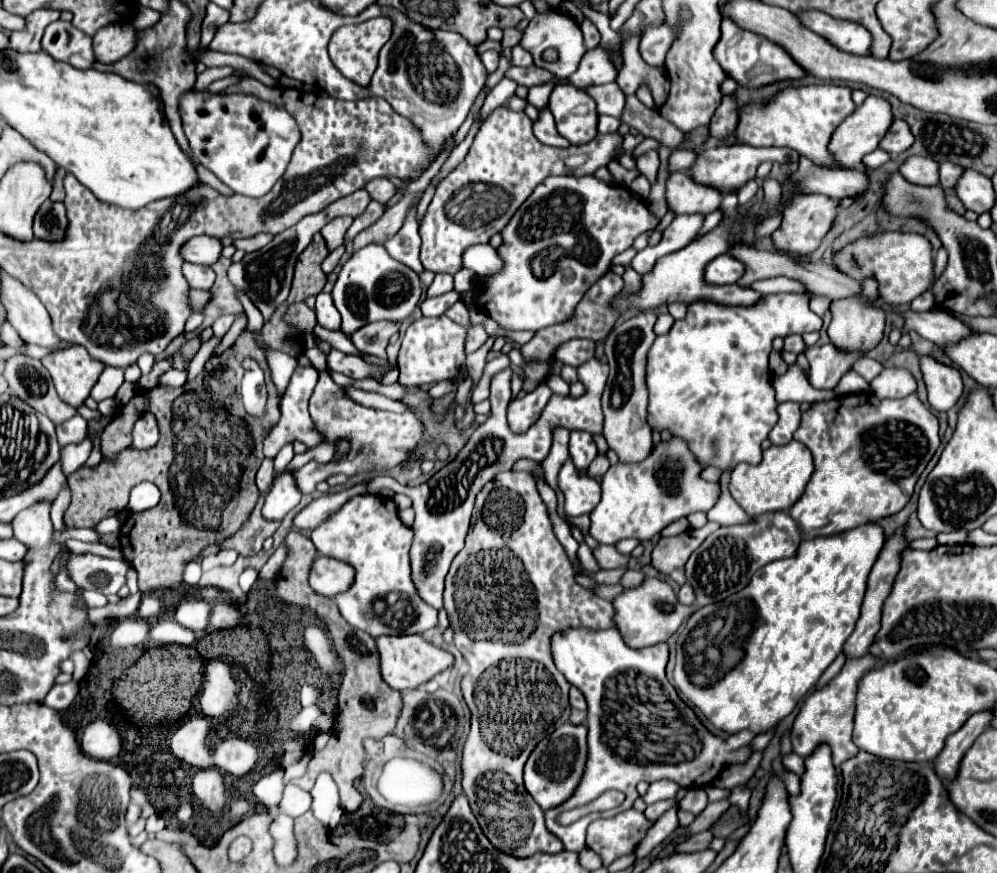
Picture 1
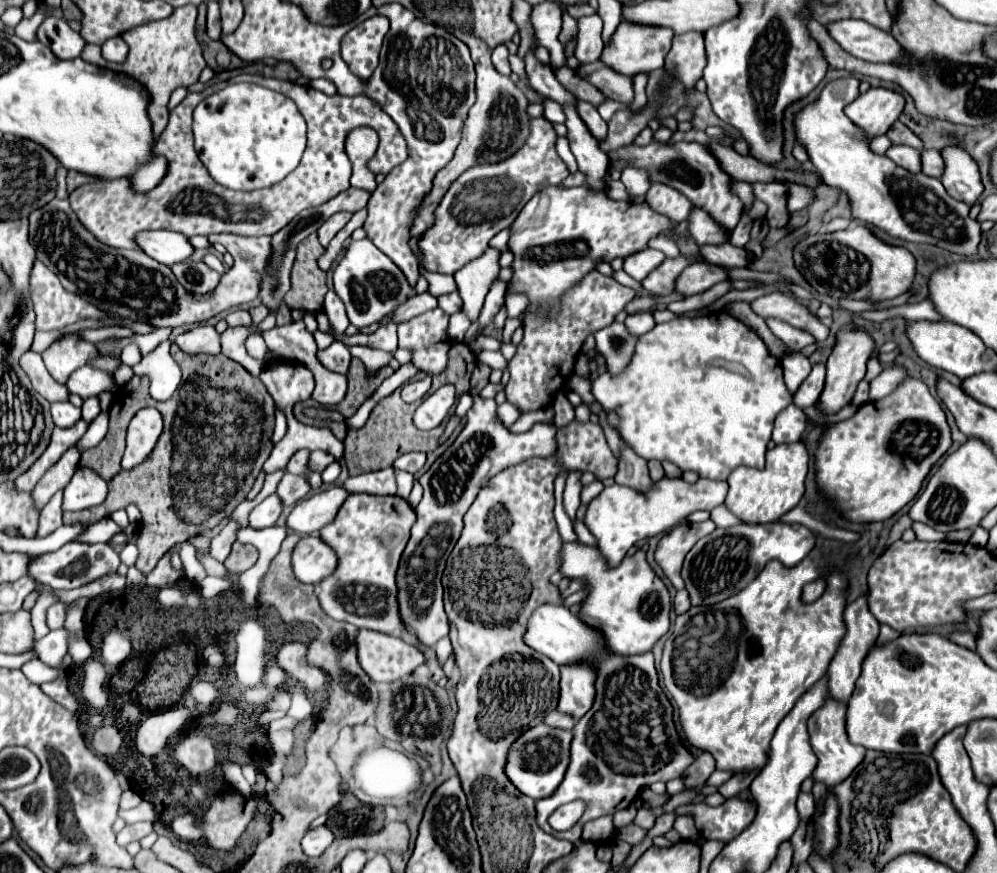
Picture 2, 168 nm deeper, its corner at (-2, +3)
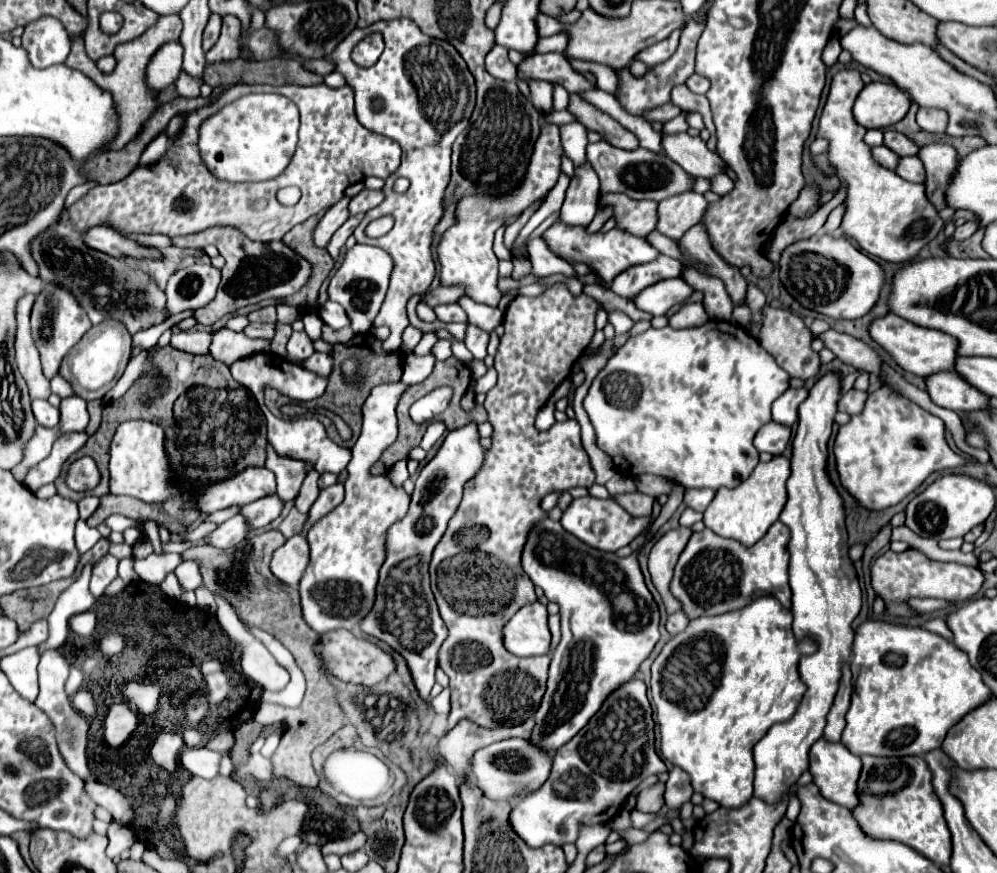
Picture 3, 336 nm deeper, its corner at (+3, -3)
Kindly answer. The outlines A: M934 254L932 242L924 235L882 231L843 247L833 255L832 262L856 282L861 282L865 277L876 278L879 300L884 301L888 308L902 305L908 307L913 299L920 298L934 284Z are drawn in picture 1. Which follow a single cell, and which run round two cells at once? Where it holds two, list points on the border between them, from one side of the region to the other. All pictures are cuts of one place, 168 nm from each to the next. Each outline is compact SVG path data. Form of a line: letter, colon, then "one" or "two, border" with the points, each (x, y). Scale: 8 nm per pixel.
A: one

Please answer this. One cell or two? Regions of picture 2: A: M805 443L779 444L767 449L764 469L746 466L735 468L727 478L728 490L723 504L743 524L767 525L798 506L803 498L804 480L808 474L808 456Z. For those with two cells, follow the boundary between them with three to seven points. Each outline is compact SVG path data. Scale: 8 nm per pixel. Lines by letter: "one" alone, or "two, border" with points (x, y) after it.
A: one

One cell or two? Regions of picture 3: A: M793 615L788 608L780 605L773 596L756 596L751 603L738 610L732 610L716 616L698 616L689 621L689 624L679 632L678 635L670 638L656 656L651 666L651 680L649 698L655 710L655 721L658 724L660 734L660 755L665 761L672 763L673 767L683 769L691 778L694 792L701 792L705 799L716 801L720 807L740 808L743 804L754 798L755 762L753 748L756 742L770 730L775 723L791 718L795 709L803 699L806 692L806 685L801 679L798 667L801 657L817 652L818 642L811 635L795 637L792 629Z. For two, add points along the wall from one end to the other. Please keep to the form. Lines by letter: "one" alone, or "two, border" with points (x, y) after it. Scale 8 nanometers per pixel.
A: one

